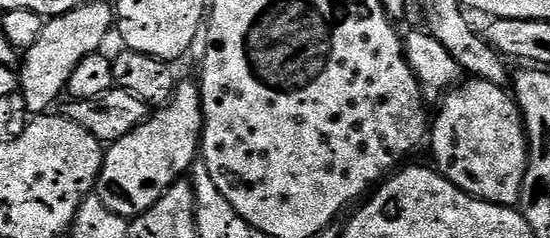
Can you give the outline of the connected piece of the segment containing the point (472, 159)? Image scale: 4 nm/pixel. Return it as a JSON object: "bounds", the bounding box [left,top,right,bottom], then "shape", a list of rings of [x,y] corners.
{"bounds":[430,78,528,207],"shape":[[[465,78],[459,86],[439,100],[440,112],[434,115],[430,123],[430,143],[432,139],[435,170],[445,175],[458,189],[476,199],[485,199],[487,203],[497,203],[500,207],[516,207],[528,172],[528,132],[515,98],[506,92],[504,87],[485,79]]]}

